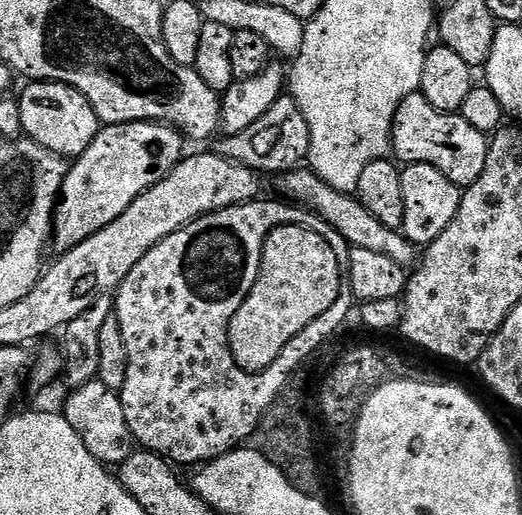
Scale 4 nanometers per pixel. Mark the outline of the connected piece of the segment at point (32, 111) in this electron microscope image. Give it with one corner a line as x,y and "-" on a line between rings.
31,81
25,86
22,97
17,98
20,107
22,132
40,147
60,155
63,159
76,159
96,139
100,122
92,103
72,87
55,81

